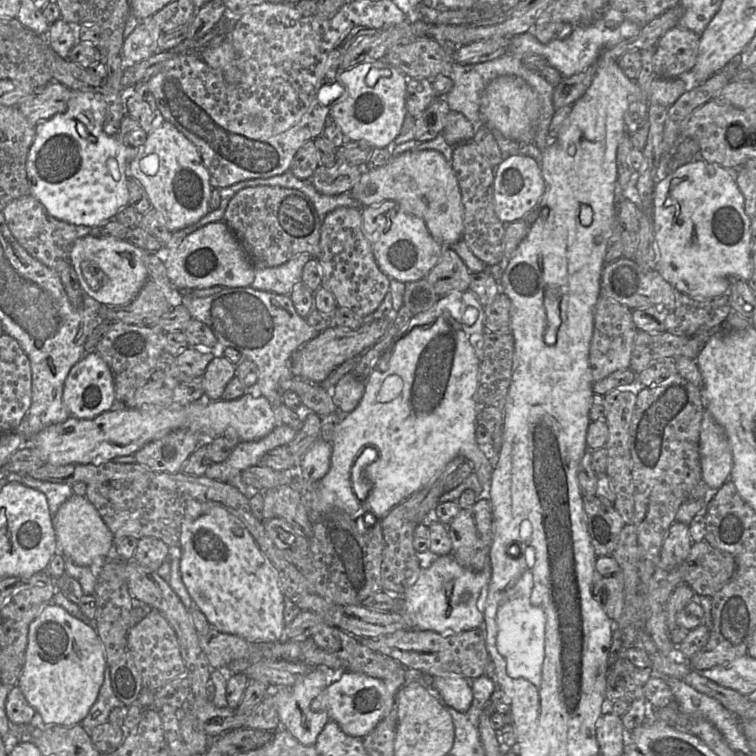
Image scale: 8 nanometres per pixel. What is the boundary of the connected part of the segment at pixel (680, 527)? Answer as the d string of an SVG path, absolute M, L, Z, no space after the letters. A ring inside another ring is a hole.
M675 521L664 539L659 566L670 570L680 565L689 555L693 543L688 526Z

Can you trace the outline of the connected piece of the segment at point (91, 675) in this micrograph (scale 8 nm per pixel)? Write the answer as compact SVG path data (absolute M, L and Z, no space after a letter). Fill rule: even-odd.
M47 605L29 626L24 666L17 687L35 709L36 720L42 726L80 725L97 700L104 681L105 667L105 651L97 632L61 606Z

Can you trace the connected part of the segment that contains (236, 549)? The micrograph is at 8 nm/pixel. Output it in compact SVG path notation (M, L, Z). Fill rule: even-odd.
M214 507L181 533L182 581L211 627L252 643L284 638L284 593L278 574L243 522L223 507Z

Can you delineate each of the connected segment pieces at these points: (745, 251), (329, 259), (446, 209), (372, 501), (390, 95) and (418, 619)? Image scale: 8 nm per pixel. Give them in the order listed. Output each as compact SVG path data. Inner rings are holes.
M701 157L694 158L681 165L672 173L657 181L653 198L653 222L655 242L658 249L658 263L656 270L668 281L678 293L685 293L692 298L713 298L728 294L736 280L748 281L752 276L752 249L751 249L751 221L745 212L744 196L735 180L735 170L729 170L717 163L710 163Z
M339 207L329 212L321 224L321 253L317 259L322 271L322 286L329 290L337 306L366 317L372 314L389 291L390 279L379 268L371 245L362 229L362 210Z
M409 150L392 157L390 161L376 169L364 169L359 180L349 191L349 194L362 203L364 207L377 205L387 200L395 200L406 203L412 212L419 215L426 223L431 235L445 247L452 247L463 239L464 208L457 177L451 163L436 150Z
M470 289L441 296L432 308L414 315L406 330L393 339L371 371L365 381L365 392L358 406L345 415L336 428L332 441L330 469L319 481L323 487L323 498L327 500L327 504L343 510L352 519L357 520L361 517L358 526L362 530L368 521L376 523L375 520L365 519L362 515L369 513L376 520L382 520L393 507L429 484L457 456L464 457L472 464L473 471L483 487L483 496L480 497L489 499L493 465L480 450L475 436L477 425L475 394L479 385L479 358L476 346L485 332L484 318L484 306ZM390 375L401 377L402 391L395 399L380 403L376 399L377 394L384 380ZM366 447L375 447L379 455L377 460L362 471L362 476L371 482L372 487L366 498L360 500L352 486L351 469L356 458Z
M385 59L360 63L337 76L347 97L331 108L329 116L341 128L347 140L365 140L374 148L385 148L399 135L407 114L407 80L403 73Z
M452 554L437 556L433 559L431 564L427 568L423 568L423 569L420 570L416 582L413 585L409 586L405 590L405 592L403 593L403 608L402 608L402 611L397 612L397 613L401 613L404 616L404 618L406 619L406 623L407 623L408 627L417 628L417 629L420 629L420 630L430 630L430 631L437 632L439 634L460 633L460 632L463 632L463 631L466 631L466 630L470 630L470 629L480 627L483 624L483 619L484 619L483 608L484 608L484 604L485 604L485 601L486 601L486 598L487 598L490 578L491 578L490 558L489 558L488 567L486 567L482 571L477 572L477 571L467 569L467 568L463 567L462 565L460 565L457 562L457 560L453 557Z

